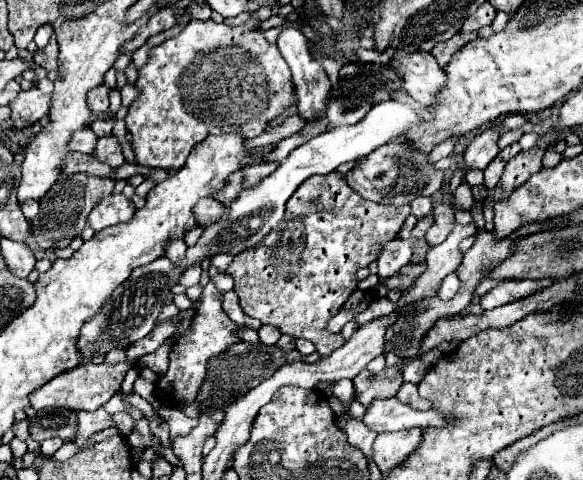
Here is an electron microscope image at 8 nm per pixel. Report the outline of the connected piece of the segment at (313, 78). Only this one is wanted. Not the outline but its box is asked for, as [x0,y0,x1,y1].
[277,27,331,121]

